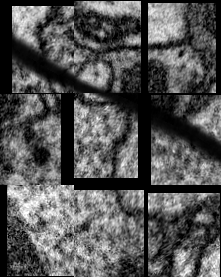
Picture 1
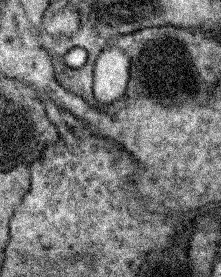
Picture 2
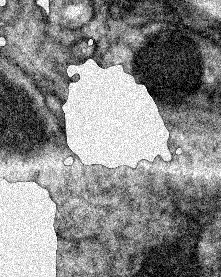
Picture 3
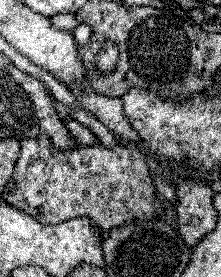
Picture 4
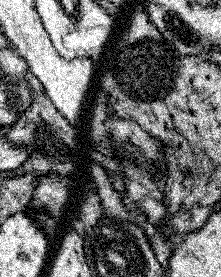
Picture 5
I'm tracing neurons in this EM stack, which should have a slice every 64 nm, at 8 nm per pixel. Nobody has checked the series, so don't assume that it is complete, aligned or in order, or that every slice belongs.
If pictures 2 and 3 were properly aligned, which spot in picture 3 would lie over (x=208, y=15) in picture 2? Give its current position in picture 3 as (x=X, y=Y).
(x=220, y=19)

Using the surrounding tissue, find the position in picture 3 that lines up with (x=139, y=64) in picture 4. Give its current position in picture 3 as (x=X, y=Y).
(x=148, y=80)

